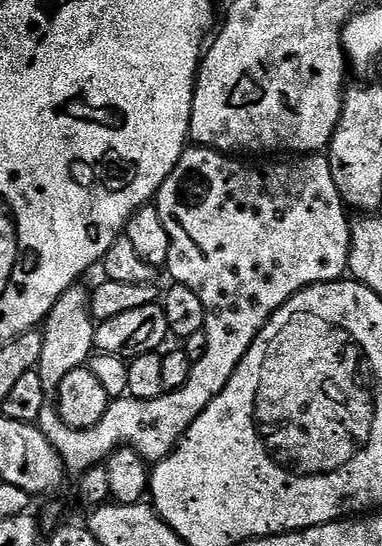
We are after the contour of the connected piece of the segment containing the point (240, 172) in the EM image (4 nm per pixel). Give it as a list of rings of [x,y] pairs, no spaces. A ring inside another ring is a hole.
[[[204,146],[188,147],[181,155],[175,170],[168,176],[167,181],[165,181],[155,197],[157,209],[163,220],[163,226],[166,227],[168,237],[171,238],[171,254],[169,255],[167,272],[173,275],[173,277],[171,277],[172,283],[182,284],[191,290],[195,290],[195,294],[199,294],[199,302],[203,302],[205,331],[209,333],[207,354],[203,354],[203,358],[194,360],[191,378],[187,378],[187,382],[183,382],[183,386],[179,386],[174,392],[165,391],[159,398],[140,401],[136,406],[133,406],[137,408],[117,408],[117,406],[111,406],[105,411],[103,418],[99,418],[99,422],[90,428],[72,428],[71,426],[67,426],[63,422],[63,418],[57,412],[56,407],[46,406],[43,410],[43,414],[39,414],[36,425],[47,438],[47,442],[51,442],[51,446],[57,452],[61,463],[65,465],[70,473],[80,474],[86,472],[89,468],[93,468],[96,464],[105,464],[118,448],[124,448],[126,446],[134,448],[146,462],[156,462],[167,458],[172,454],[177,443],[185,436],[185,431],[195,422],[195,418],[199,418],[199,414],[203,414],[203,410],[207,410],[207,406],[211,401],[225,389],[227,382],[231,382],[231,374],[235,374],[239,362],[245,357],[247,350],[253,345],[257,335],[265,331],[265,323],[268,322],[296,292],[302,292],[303,289],[310,288],[312,284],[332,284],[333,281],[340,280],[346,275],[349,267],[351,216],[348,216],[350,213],[347,211],[347,205],[345,201],[342,200],[339,190],[335,186],[335,178],[331,178],[331,166],[329,165],[328,155],[301,154],[296,158],[286,159],[289,160],[286,164],[265,164],[262,168],[257,164],[244,164],[241,160],[244,159],[234,158],[232,155],[219,152],[215,148],[207,148]]]

